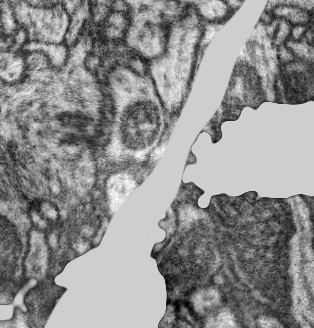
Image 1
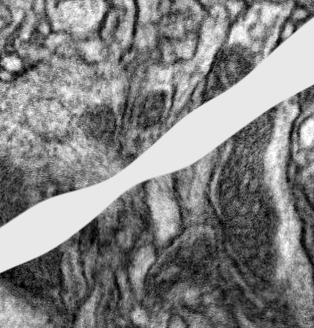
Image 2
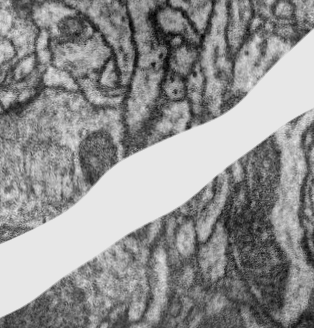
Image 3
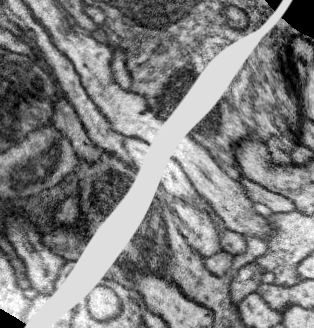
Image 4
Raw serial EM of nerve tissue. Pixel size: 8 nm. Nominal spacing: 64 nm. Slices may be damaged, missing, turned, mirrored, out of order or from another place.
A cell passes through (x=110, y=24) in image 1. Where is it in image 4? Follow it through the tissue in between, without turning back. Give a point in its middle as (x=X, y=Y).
(x=244, y=283)

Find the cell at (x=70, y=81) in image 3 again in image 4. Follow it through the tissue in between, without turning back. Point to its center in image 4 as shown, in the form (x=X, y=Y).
(x=301, y=155)

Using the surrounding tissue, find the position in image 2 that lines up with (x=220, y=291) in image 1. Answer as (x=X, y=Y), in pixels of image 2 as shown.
(x=214, y=289)

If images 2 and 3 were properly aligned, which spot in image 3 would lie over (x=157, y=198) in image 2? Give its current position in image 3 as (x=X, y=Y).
(x=181, y=270)

